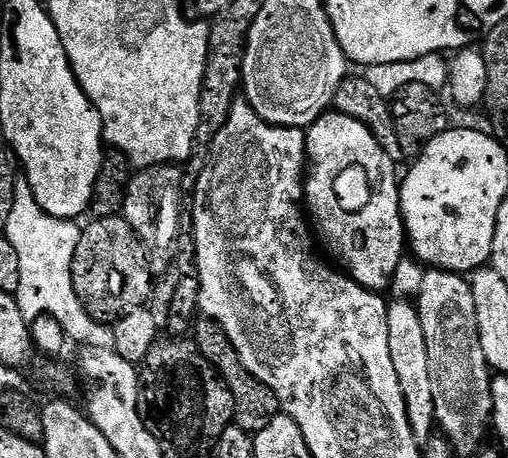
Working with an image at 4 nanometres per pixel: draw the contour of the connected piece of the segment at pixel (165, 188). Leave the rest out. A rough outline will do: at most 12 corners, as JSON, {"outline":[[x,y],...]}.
{"outline":[[180,166],[144,167],[130,178],[123,218],[152,262],[177,252]]}

